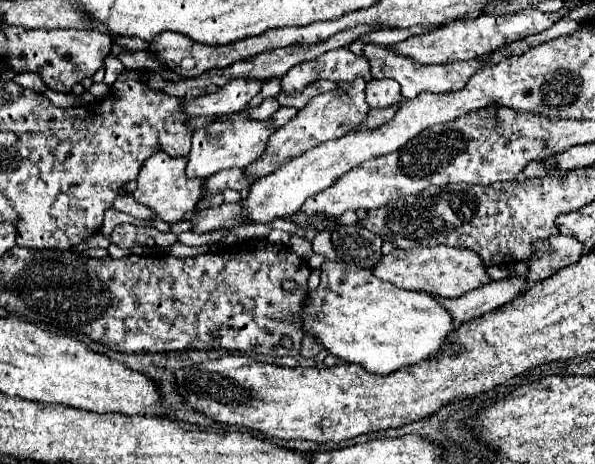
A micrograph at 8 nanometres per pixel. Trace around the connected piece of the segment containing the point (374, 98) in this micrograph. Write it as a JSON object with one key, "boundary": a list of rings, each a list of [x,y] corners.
{"boundary":[[[380,79],[380,81],[368,81],[366,85],[366,103],[370,109],[386,109],[392,105],[398,105],[402,101],[400,87],[392,79]]]}

